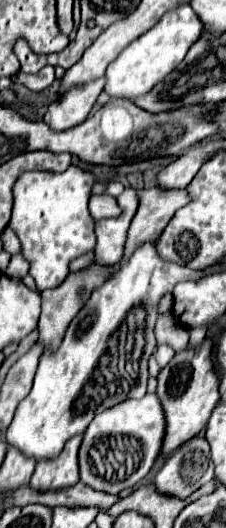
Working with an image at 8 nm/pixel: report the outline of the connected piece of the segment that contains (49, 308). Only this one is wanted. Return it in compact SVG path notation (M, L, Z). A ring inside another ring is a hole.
M94 264L70 274L58 288L42 292L42 314L38 330L40 340L46 348L58 348L56 344L62 342L70 320L78 314L78 308L82 308L82 300L86 300L86 294L80 294L80 288L86 288L86 292L90 292L90 288L102 284L108 274L108 268L98 268Z

